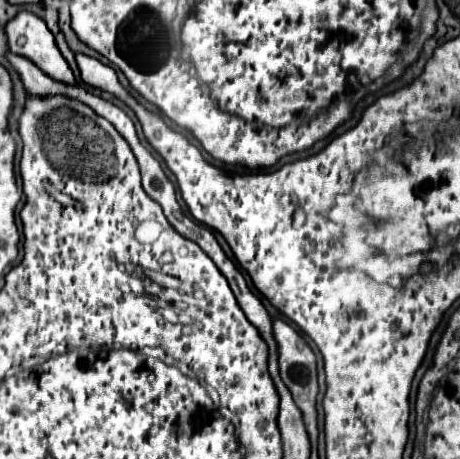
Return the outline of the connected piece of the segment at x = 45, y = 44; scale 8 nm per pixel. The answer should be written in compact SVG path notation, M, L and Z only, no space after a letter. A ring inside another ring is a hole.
M19 12L13 20L9 20L5 32L9 38L9 50L13 54L31 58L35 66L41 66L41 70L57 82L71 86L75 84L69 64L61 56L53 34L41 18L31 12Z

